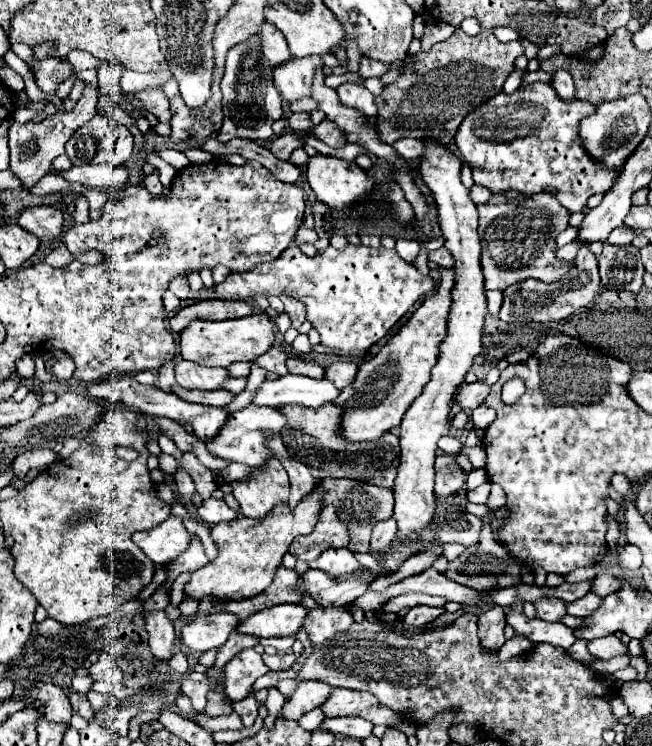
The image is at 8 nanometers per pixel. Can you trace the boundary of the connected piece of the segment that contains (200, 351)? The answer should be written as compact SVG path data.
M256 312L238 320L224 322L192 322L180 334L180 354L184 360L198 362L202 366L228 366L232 362L252 362L258 354L264 354L274 344L274 330L266 312Z

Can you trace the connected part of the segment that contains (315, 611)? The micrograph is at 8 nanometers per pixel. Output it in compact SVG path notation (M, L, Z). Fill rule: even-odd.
M312 608L308 618L304 618L304 630L312 644L324 644L336 632L344 632L354 622L352 614L346 608Z

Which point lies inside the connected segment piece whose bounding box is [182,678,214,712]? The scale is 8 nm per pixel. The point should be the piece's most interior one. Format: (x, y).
(196, 691)

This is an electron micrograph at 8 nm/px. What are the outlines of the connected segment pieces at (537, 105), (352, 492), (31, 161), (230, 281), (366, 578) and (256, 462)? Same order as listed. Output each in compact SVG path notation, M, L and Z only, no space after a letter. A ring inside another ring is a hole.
M534 82L524 84L514 94L498 94L496 98L488 100L486 104L478 106L474 112L470 112L464 122L460 124L456 132L456 146L460 150L462 160L470 166L474 182L488 188L490 192L506 192L506 190L518 190L524 194L540 194L550 192L560 198L560 204L568 212L582 212L586 206L586 200L592 194L608 192L610 186L616 182L616 174L620 174L618 168L608 168L588 156L580 142L580 122L588 114L594 114L596 106L582 100L562 100L556 90L550 84Z
M328 478L322 482L322 486L326 488L326 496L324 502L326 506L334 506L338 510L340 520L348 526L352 538L348 548L352 552L370 552L370 534L376 522L392 516L392 508L394 504L390 504L390 490L388 488L378 488L378 486L370 486L370 484L362 484L358 480L336 480L336 478Z
M9 50L4 59L6 63L16 72L18 72L24 82L25 90L30 100L40 101L47 100L54 103L57 112L54 116L48 116L44 118L40 124L34 124L34 122L26 122L26 124L18 124L14 122L8 130L8 146L10 146L10 170L22 180L24 184L24 190L28 190L30 186L34 186L40 178L44 178L52 166L52 160L60 154L64 154L64 144L68 142L68 138L82 126L86 124L94 114L96 114L96 102L98 102L98 90L92 88L90 84L86 86L86 92L84 96L78 100L76 108L72 112L66 112L62 108L62 100L55 96L49 95L37 86L33 73L29 70L28 65L18 58L11 50Z
M296 244L288 246L280 258L264 262L246 274L230 274L212 290L220 300L254 300L258 296L290 296L306 306L308 322L318 330L320 344L346 354L368 350L384 338L392 326L434 290L434 280L402 260L396 250L366 248L348 244L344 248L324 248L308 258Z
M280 566L280 568L276 570L274 579L266 592L258 594L256 598L250 598L248 602L220 602L220 608L222 608L222 612L236 614L240 620L244 620L244 618L252 616L252 614L258 612L258 610L264 610L264 608L268 608L268 606L278 604L278 602L274 602L274 600L280 600L280 604L286 604L286 602L290 602L290 604L300 604L304 596L312 596L312 598L314 598L318 604L322 604L322 606L346 606L346 604L354 602L358 596L362 596L362 594L368 590L368 584L370 584L372 580L376 580L376 574L374 574L372 570L366 570L366 568L364 568L364 572L356 572L356 574L350 574L350 576L330 578L330 576L328 576L326 572L322 572L322 570L312 570L312 568L308 568L304 574L298 574L296 570L288 570L288 568Z
M248 406L240 412L232 412L228 416L228 422L220 428L220 434L216 438L210 438L206 442L208 450L216 454L218 458L224 458L226 462L242 462L248 466L260 466L272 452L264 446L264 442L272 436L278 434L284 428L284 416L276 408L268 406Z

